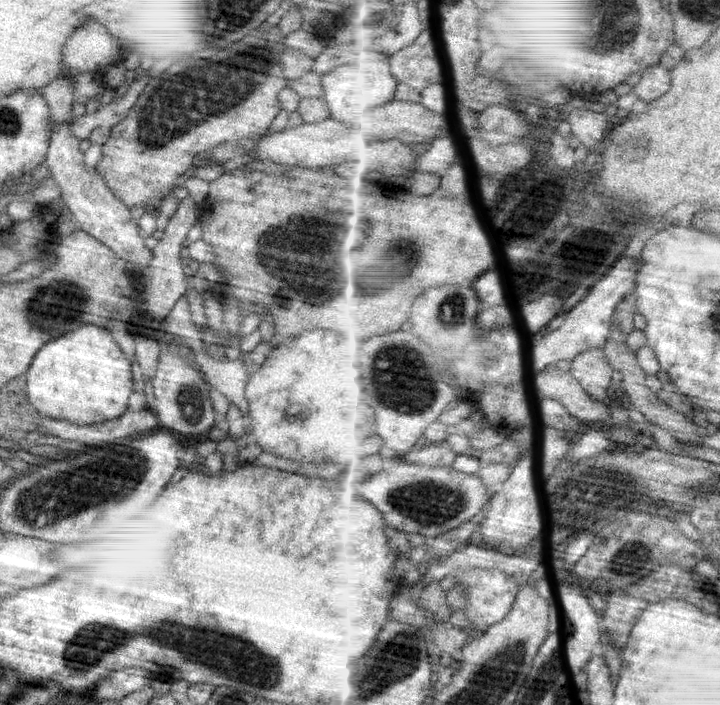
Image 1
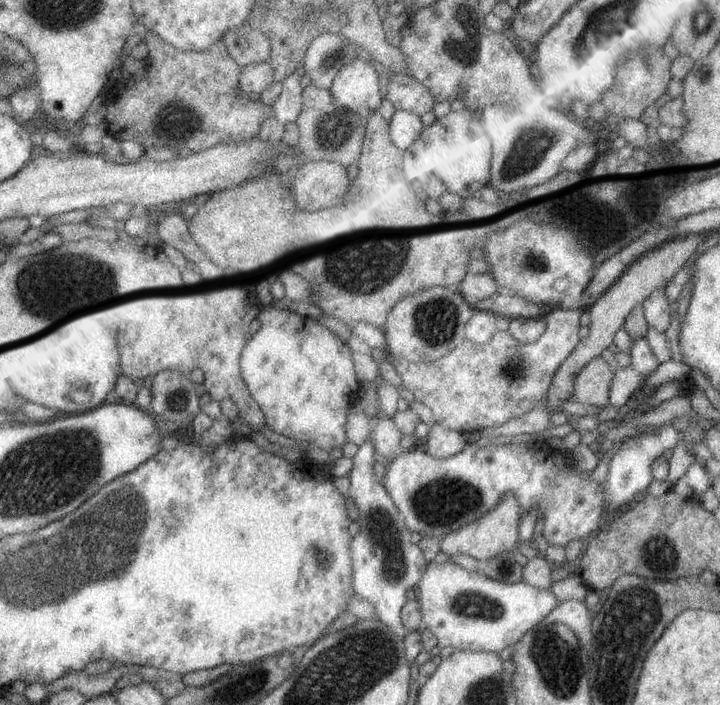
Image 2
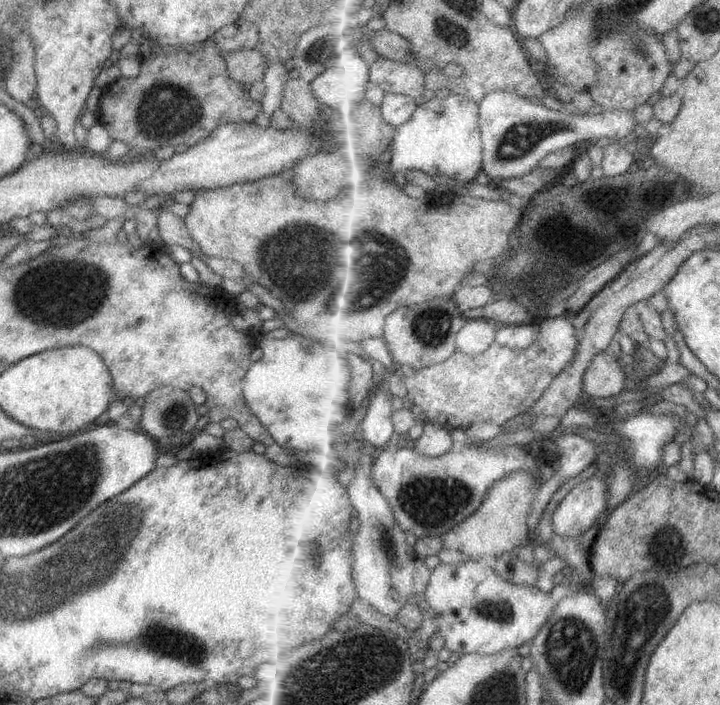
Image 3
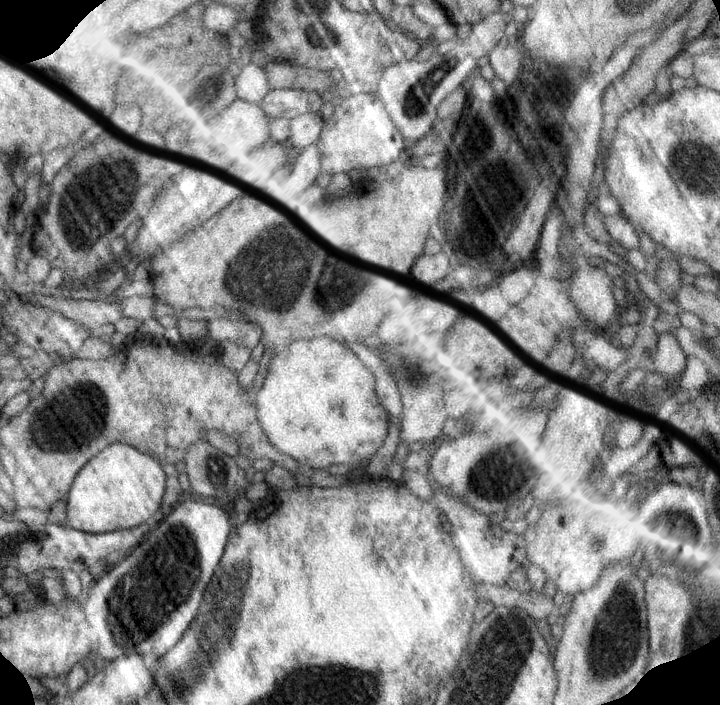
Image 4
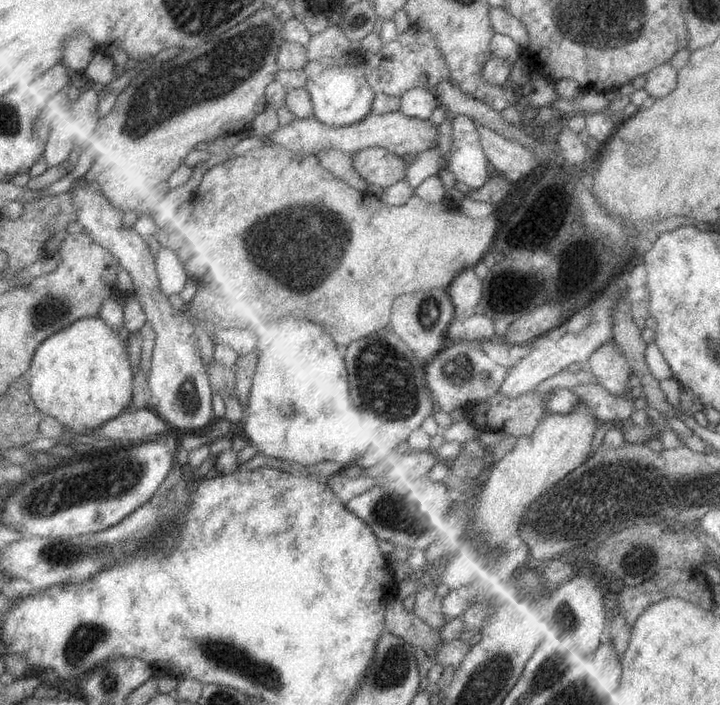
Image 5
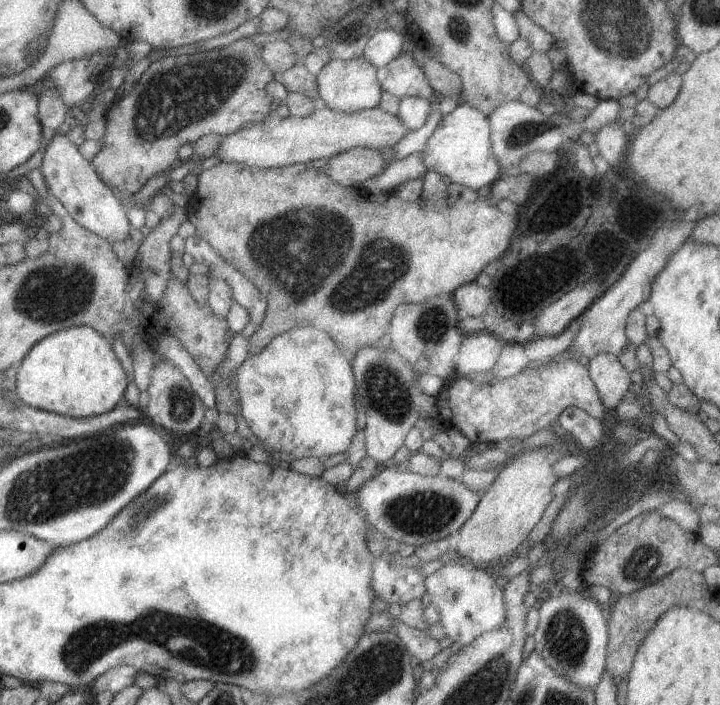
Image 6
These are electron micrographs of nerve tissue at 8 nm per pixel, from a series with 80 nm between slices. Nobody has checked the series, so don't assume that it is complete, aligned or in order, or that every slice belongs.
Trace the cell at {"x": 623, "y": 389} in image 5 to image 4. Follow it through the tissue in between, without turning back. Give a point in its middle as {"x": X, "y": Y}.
{"x": 592, "y": 289}

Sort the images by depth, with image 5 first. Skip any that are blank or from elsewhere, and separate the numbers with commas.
5, 1, 6, 4, 3, 2

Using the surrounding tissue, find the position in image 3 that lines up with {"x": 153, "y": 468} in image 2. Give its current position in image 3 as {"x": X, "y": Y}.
{"x": 141, "y": 486}

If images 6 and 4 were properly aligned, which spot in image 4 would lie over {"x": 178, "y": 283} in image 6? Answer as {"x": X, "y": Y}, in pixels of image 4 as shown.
{"x": 170, "y": 361}

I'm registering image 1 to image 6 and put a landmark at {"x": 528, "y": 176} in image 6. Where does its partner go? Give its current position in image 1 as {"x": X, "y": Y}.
{"x": 507, "y": 174}

